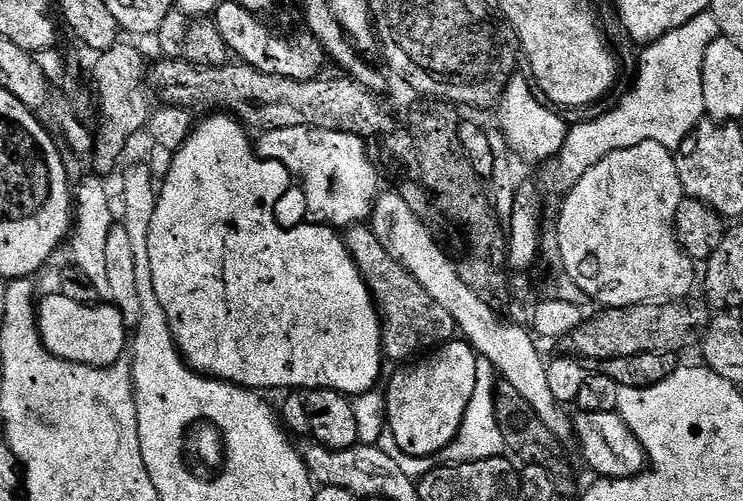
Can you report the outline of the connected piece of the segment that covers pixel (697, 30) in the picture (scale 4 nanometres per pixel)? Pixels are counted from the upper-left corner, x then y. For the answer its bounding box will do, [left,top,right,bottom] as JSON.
[542,18,720,196]

